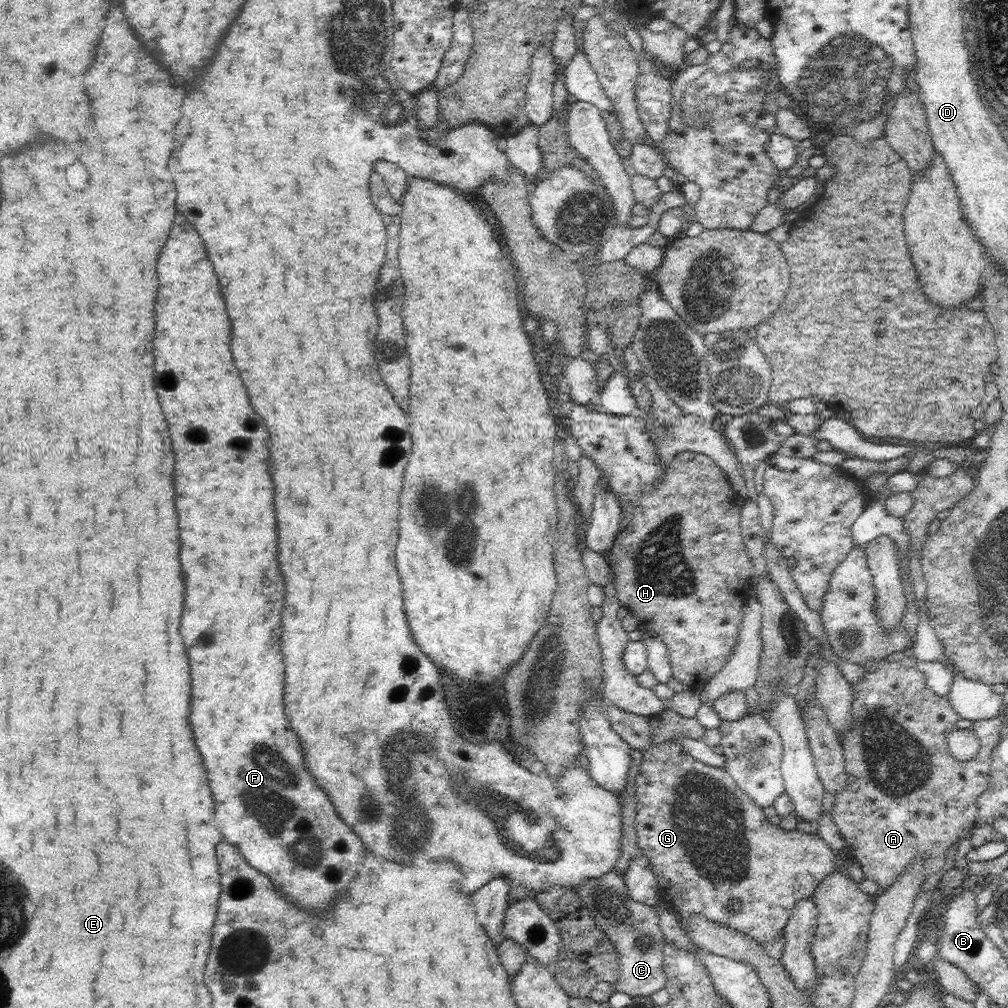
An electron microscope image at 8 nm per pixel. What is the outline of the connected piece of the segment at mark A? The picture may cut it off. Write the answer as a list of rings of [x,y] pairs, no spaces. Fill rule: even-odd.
[[[877,658],[876,660],[867,660],[864,664],[867,668],[874,668],[874,671],[868,673],[859,683],[852,684],[852,727],[848,729],[848,735],[837,735],[840,746],[844,749],[844,772],[848,774],[848,784],[845,784],[845,790],[835,795],[834,806],[830,815],[835,822],[840,835],[846,841],[847,851],[851,854],[855,865],[859,866],[868,880],[874,880],[878,885],[878,892],[886,890],[892,886],[904,873],[909,870],[918,858],[927,858],[925,860],[925,868],[927,868],[927,876],[930,878],[935,872],[940,872],[944,868],[946,862],[946,852],[956,843],[961,841],[966,833],[973,830],[974,824],[977,823],[977,800],[978,797],[988,788],[990,783],[990,772],[992,764],[992,751],[1001,741],[1001,732],[1004,728],[1002,715],[992,718],[992,720],[980,720],[974,722],[974,734],[980,741],[979,754],[970,761],[958,761],[952,757],[948,750],[948,734],[957,730],[956,723],[960,720],[956,710],[952,709],[948,696],[938,697],[926,685],[926,677],[923,672],[916,669],[915,666],[909,666],[908,663],[902,661],[888,661],[886,658]]]

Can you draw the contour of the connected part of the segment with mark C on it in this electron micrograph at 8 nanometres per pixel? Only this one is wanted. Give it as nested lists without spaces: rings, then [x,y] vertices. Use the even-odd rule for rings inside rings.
[[[612,870],[600,878],[589,878],[577,888],[580,900],[589,908],[594,922],[605,932],[614,945],[619,964],[619,981],[614,991],[626,992],[630,996],[649,997],[666,986],[663,969],[665,938],[661,931],[657,908],[632,900],[632,914],[628,914],[624,896],[628,898],[624,877]],[[628,918],[630,923],[624,922]]]

